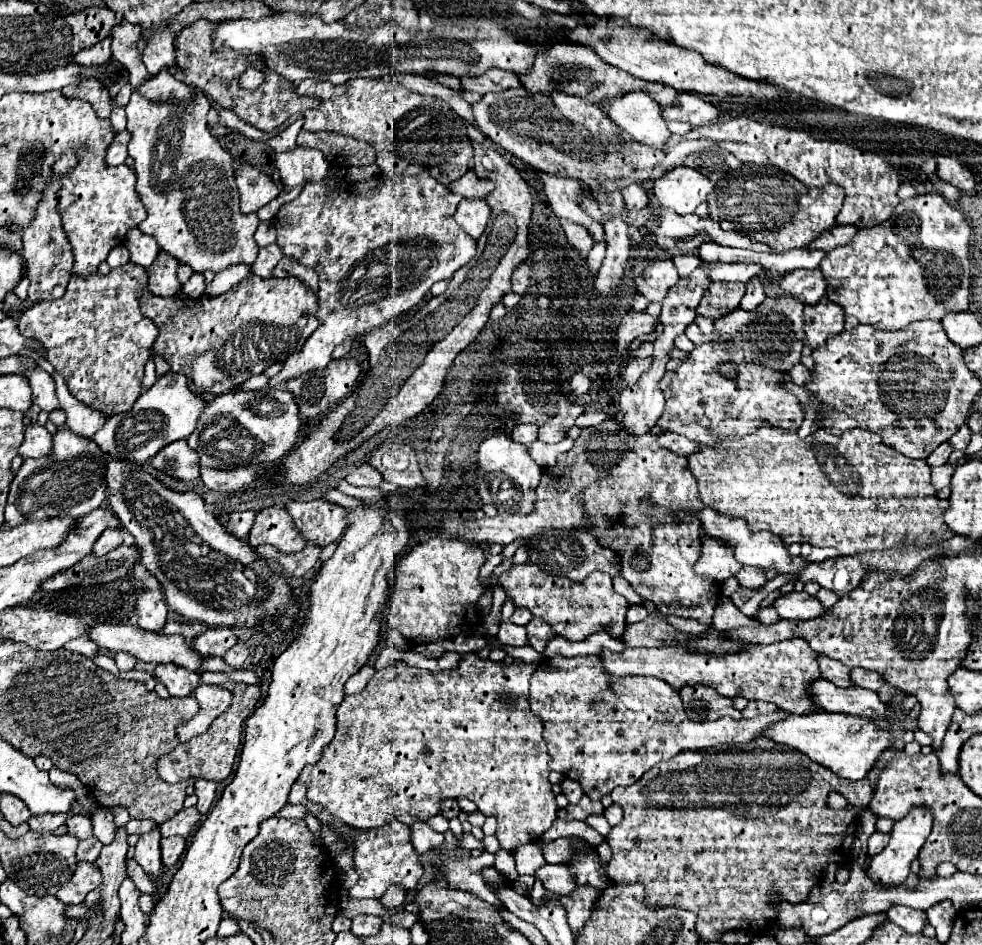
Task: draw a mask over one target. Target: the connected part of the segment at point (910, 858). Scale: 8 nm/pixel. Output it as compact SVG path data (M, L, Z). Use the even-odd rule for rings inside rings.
M914 808L908 812L908 816L904 820L898 820L892 828L890 844L870 862L870 868L868 868L870 880L882 882L882 884L902 884L910 874L910 864L918 858L918 852L932 830L932 820L934 818L928 808Z

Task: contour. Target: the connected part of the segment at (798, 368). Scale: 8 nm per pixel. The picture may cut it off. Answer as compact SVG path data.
M794 364L794 368L788 372L790 374L790 378L792 378L792 382L794 384L798 384L798 386L802 386L806 380L808 380L808 376L810 376L810 370L804 366L804 364Z

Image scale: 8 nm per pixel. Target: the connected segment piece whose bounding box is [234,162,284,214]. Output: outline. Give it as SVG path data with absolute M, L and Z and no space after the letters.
M240 162L236 168L236 186L240 194L240 212L256 212L264 204L272 202L284 190L284 184L274 182L268 174L260 172L256 166Z

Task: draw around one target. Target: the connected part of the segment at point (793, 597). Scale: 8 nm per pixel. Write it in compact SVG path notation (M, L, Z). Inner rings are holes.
M790 592L780 596L772 608L776 608L786 620L812 620L826 614L826 608L820 604L820 600L806 592Z

